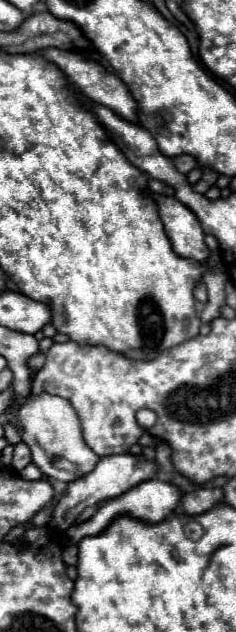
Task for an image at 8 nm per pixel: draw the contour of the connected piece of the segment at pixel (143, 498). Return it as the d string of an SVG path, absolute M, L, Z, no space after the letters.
M147 480L147 482L141 482L137 484L135 488L127 490L125 494L113 498L113 500L107 500L91 520L79 524L79 526L71 526L67 530L67 536L69 536L69 542L79 542L81 538L85 536L91 536L91 534L101 534L103 530L107 530L107 526L111 526L111 522L115 522L115 518L119 518L119 514L131 514L131 518L139 518L141 522L161 522L163 518L171 516L177 506L179 506L179 498L181 498L181 492L179 488L175 488L171 482L163 482L163 480Z

